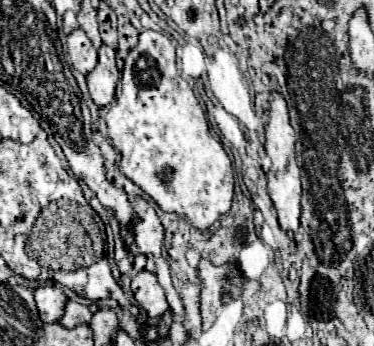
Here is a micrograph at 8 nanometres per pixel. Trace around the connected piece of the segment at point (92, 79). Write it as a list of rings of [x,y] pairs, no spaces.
[[[111,46],[99,48],[99,62],[93,72],[87,74],[87,86],[97,106],[107,106],[115,98],[115,86],[119,82],[119,68],[115,64],[115,50]]]

